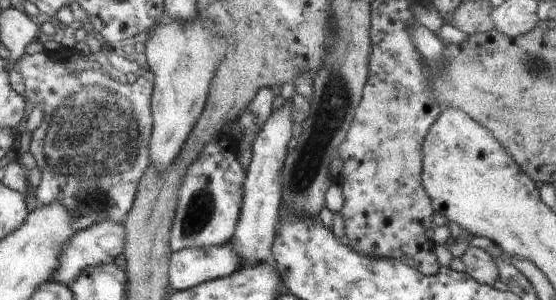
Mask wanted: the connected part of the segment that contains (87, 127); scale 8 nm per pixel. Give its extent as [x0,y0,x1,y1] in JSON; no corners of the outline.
[18,48,154,231]

